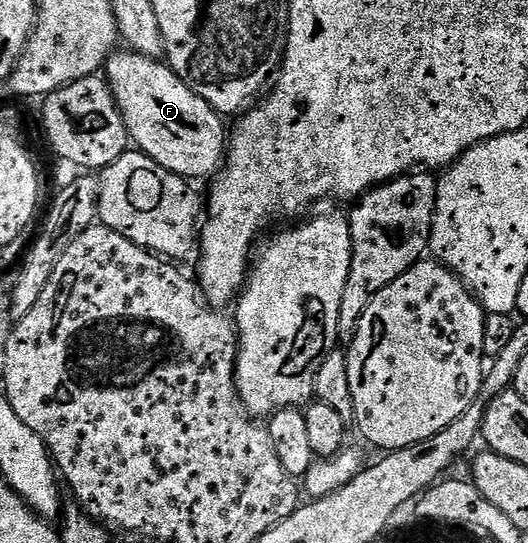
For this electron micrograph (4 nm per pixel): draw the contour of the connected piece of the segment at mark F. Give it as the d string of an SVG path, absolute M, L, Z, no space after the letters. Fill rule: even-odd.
M118 50L106 61L104 79L124 118L127 137L137 151L164 166L164 170L191 181L209 181L223 167L228 147L228 128L222 125L223 117L204 98L188 90L169 64Z

